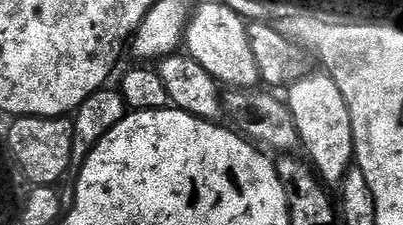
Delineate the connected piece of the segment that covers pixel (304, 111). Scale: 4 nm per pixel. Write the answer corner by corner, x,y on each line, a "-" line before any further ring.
325,73
306,75
303,79
295,78
289,84
288,90
290,90
288,106
296,121
301,150
307,151
305,154
323,184
341,184
343,177
349,173
355,162
354,134
348,105
336,81
332,81

